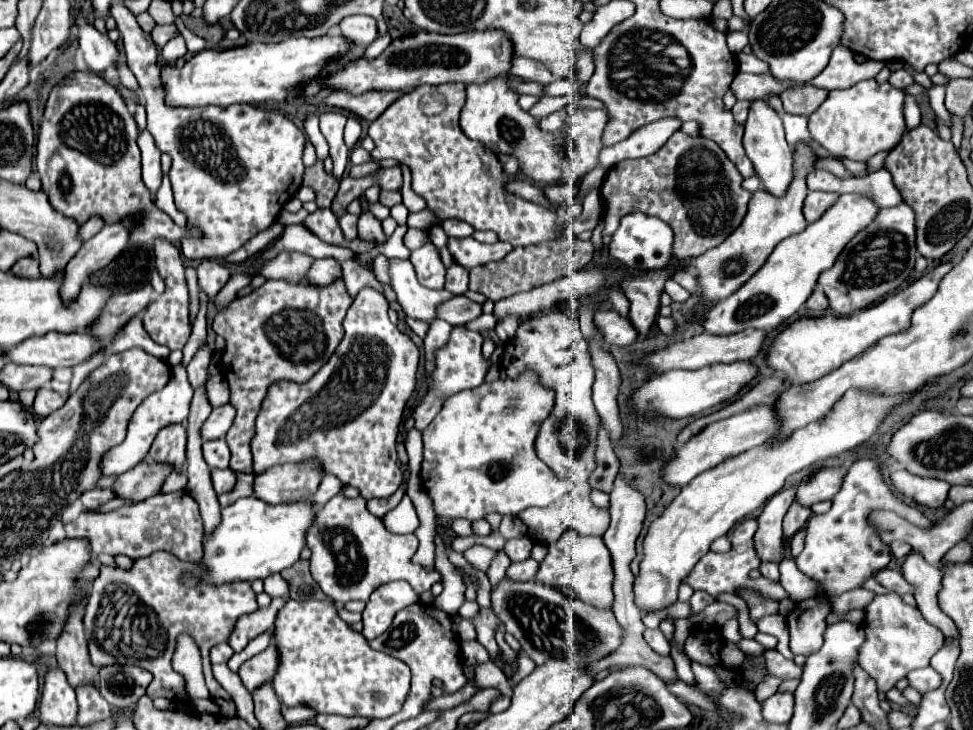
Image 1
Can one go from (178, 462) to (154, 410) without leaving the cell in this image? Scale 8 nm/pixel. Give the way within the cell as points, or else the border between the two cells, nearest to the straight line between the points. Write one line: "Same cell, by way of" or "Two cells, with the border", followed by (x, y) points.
Two cells, with the border (148, 460), (147, 455), (158, 432), (166, 426), (182, 423)

